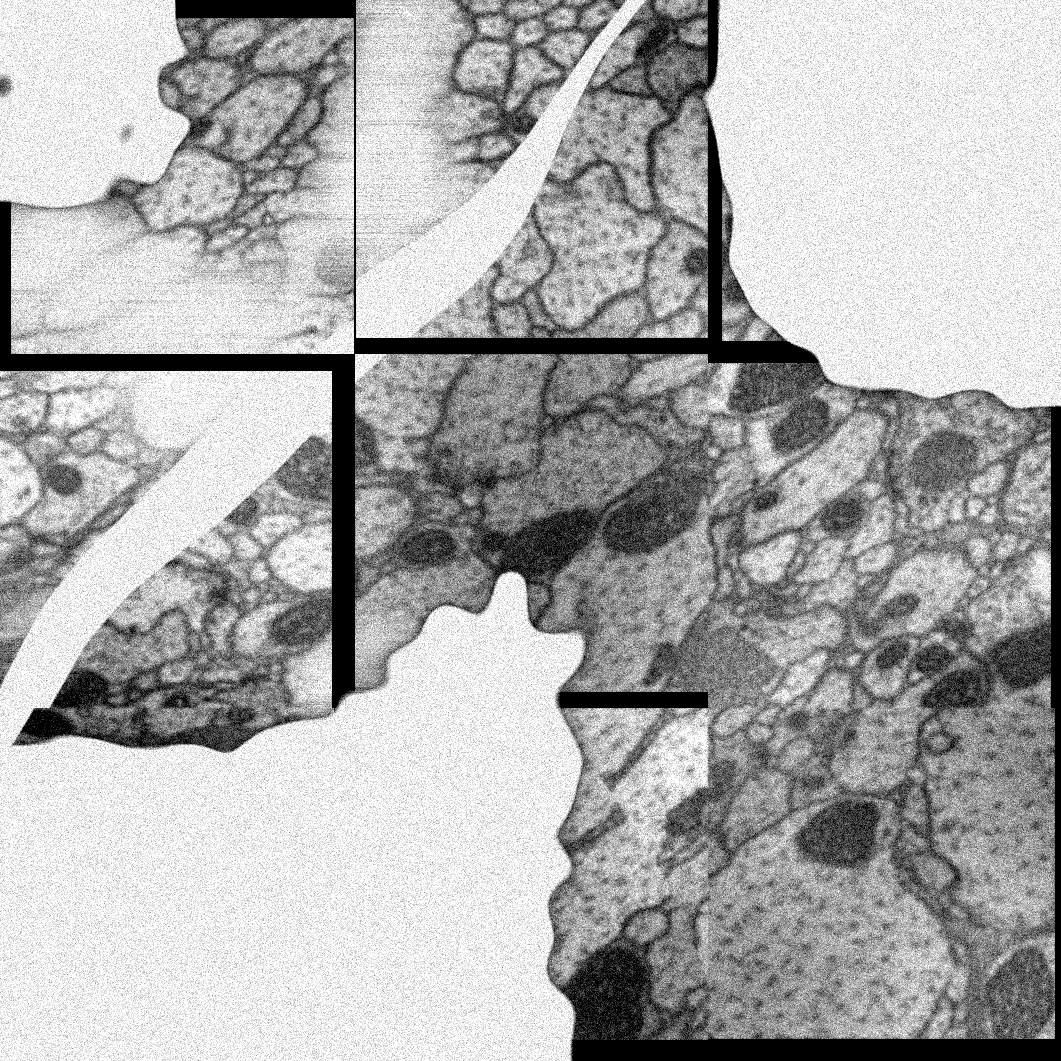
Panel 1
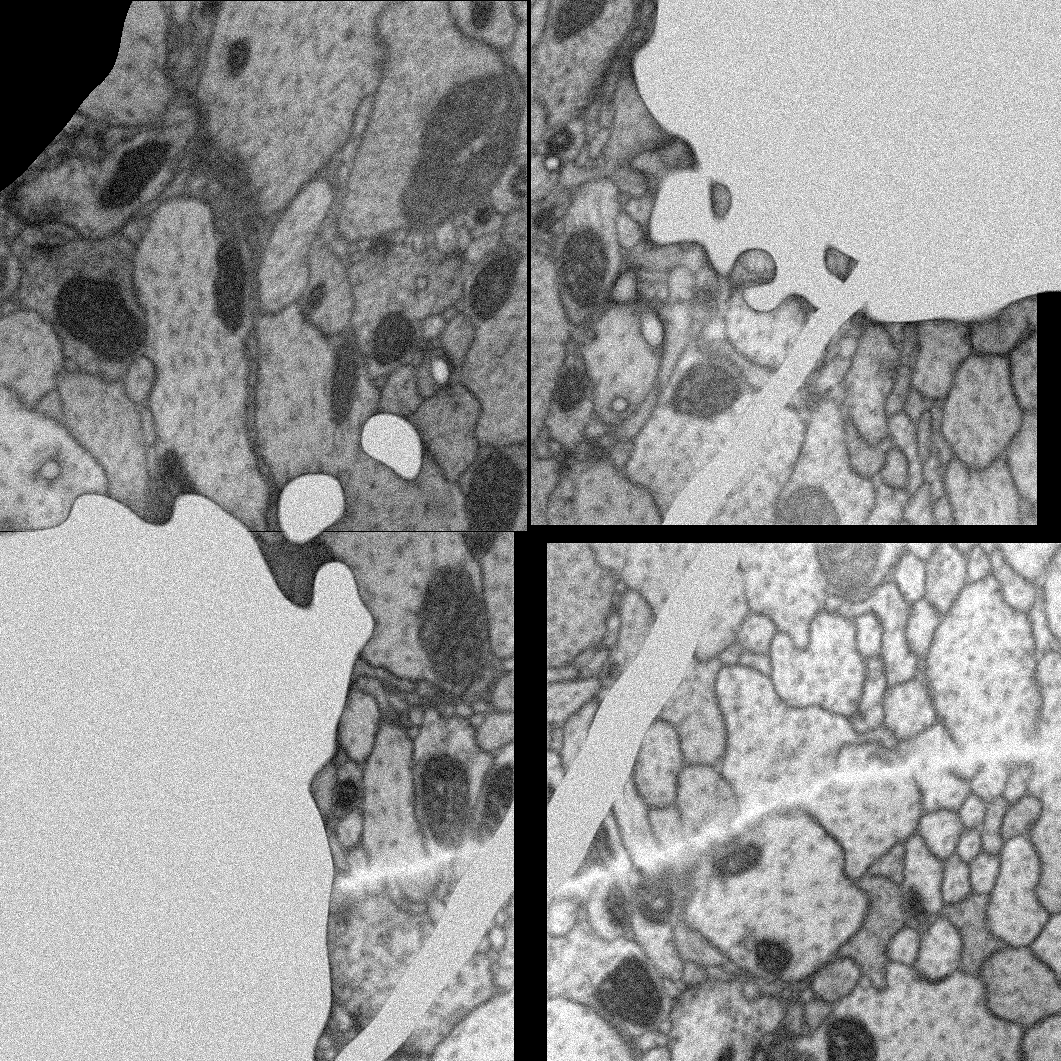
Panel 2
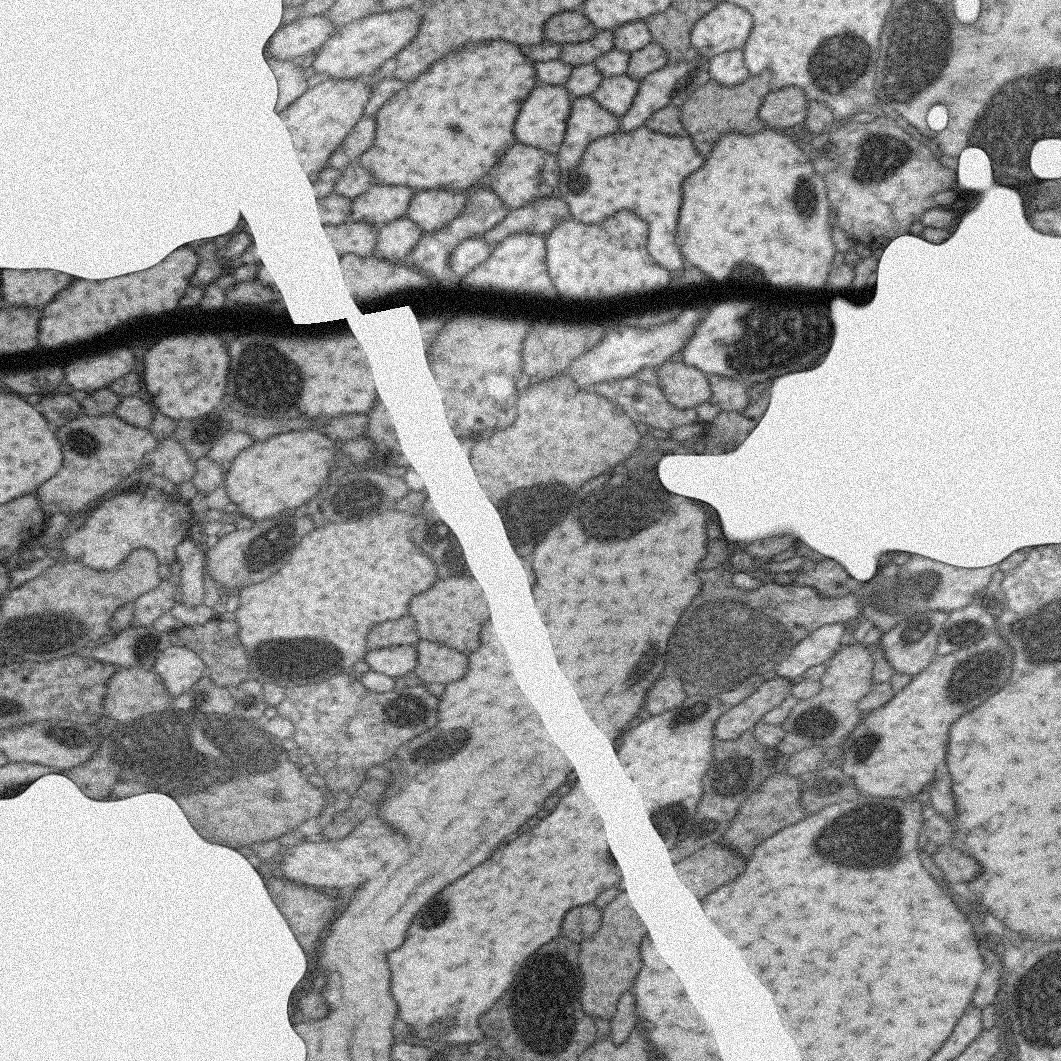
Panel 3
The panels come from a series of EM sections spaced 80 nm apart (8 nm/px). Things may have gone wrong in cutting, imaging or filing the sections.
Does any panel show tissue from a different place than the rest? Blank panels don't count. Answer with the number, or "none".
none

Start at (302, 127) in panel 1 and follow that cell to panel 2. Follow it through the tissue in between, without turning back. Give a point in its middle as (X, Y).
(1018, 591)

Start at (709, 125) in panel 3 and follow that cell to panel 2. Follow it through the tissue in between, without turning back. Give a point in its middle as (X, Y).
(869, 948)

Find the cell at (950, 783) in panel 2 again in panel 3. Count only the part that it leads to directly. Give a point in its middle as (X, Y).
(585, 121)

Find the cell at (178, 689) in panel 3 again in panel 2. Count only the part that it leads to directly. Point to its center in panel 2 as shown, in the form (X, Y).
(539, 173)

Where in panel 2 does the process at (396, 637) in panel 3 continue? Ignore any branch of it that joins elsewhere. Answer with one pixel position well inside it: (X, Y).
(457, 334)

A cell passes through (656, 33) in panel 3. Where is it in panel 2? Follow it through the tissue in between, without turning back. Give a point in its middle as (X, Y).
(969, 915)

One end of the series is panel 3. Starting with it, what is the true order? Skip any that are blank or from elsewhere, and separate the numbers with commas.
3, 1, 2

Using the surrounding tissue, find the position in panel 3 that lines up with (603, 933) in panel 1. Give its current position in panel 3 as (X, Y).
(540, 928)

